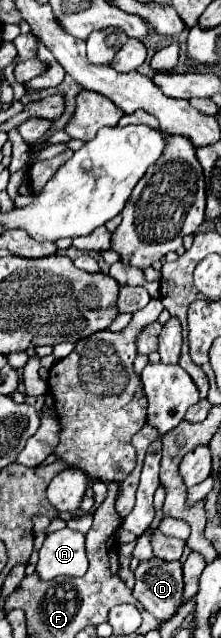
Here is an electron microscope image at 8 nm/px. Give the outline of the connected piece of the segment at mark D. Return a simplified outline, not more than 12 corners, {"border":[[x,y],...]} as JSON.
{"border":[[157,557],[135,569],[133,595],[157,619],[183,597],[179,561]]}

